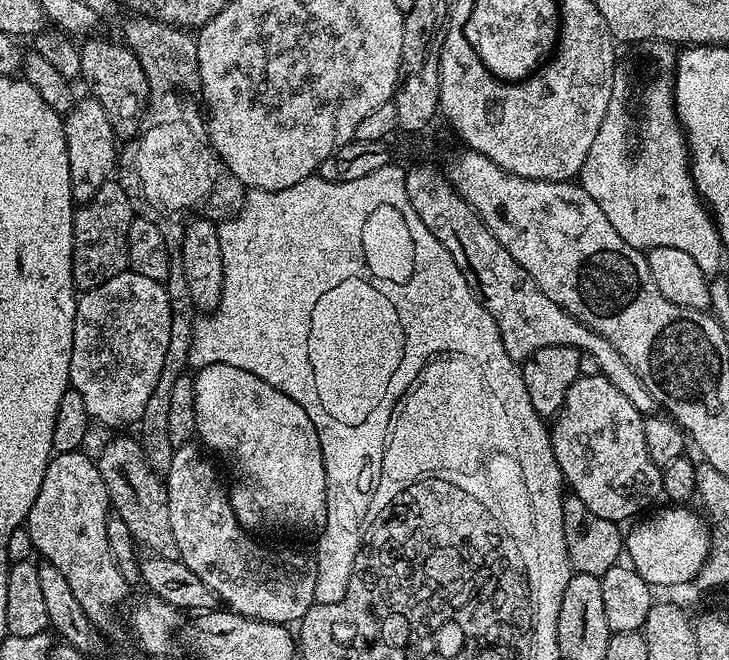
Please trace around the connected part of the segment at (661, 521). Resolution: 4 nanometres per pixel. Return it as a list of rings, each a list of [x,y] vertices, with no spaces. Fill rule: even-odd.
[[[664,506],[657,516],[652,516],[649,520],[641,519],[636,529],[626,536],[626,556],[630,561],[630,566],[648,584],[660,588],[672,588],[675,584],[692,584],[694,580],[694,564],[692,568],[692,540],[700,540],[704,536],[704,524],[699,511],[691,512],[688,506]]]

